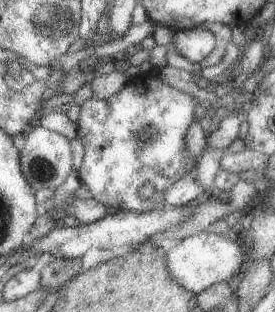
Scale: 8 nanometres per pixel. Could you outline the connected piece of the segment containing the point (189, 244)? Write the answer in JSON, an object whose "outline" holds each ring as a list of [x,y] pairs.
{"outline":[[[204,230],[181,240],[171,249],[164,252],[164,265],[168,271],[168,275],[176,285],[184,287],[196,295],[202,289],[214,285],[219,281],[231,282],[246,262],[246,255],[242,255],[240,247],[223,235]]]}

